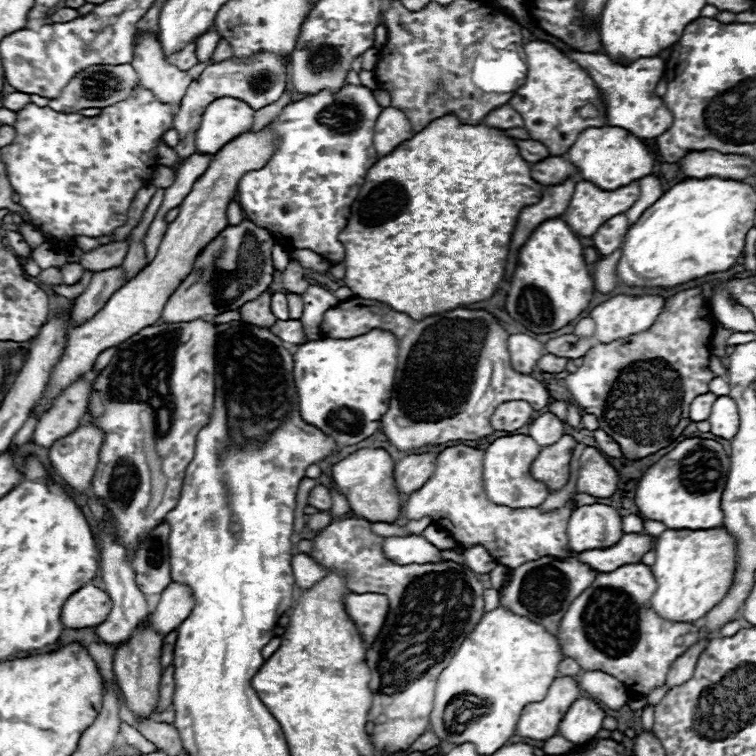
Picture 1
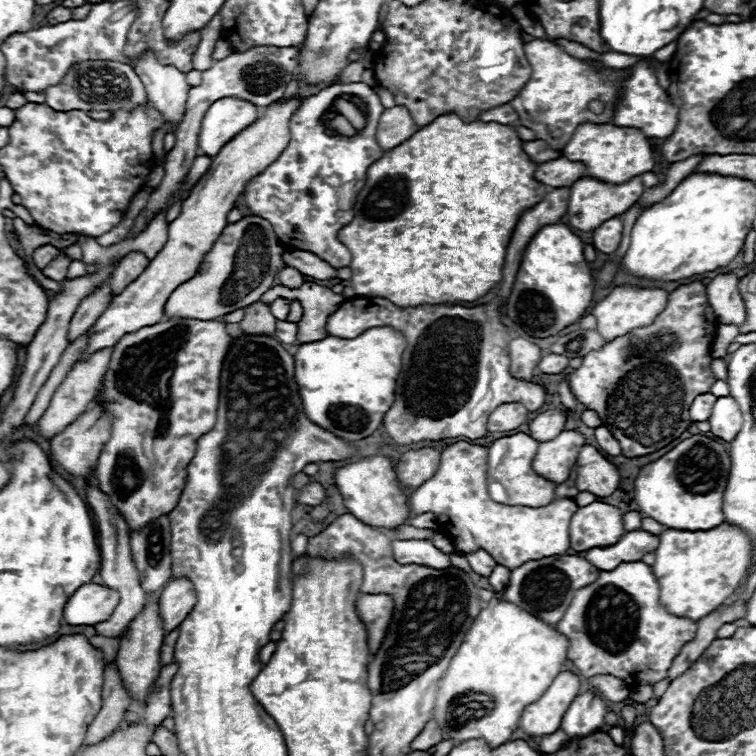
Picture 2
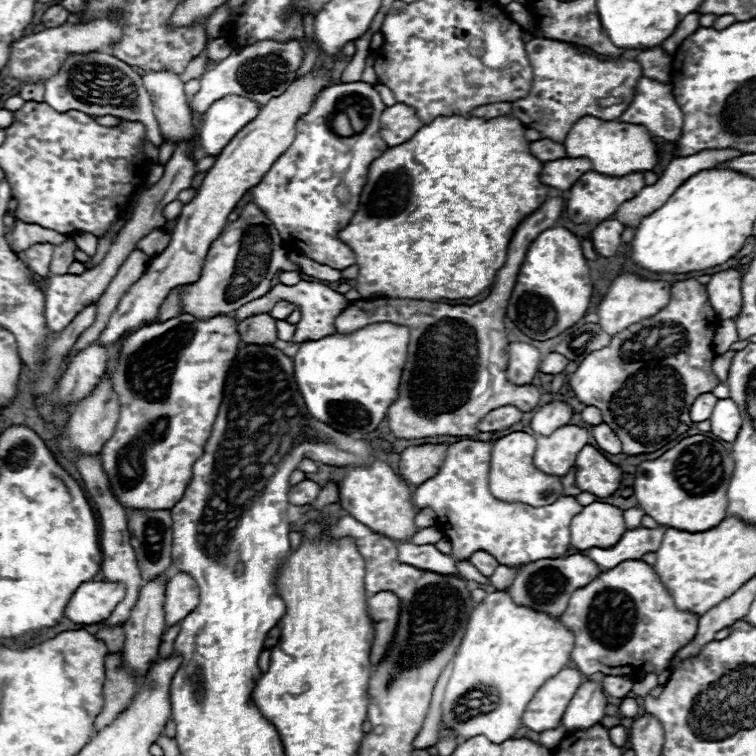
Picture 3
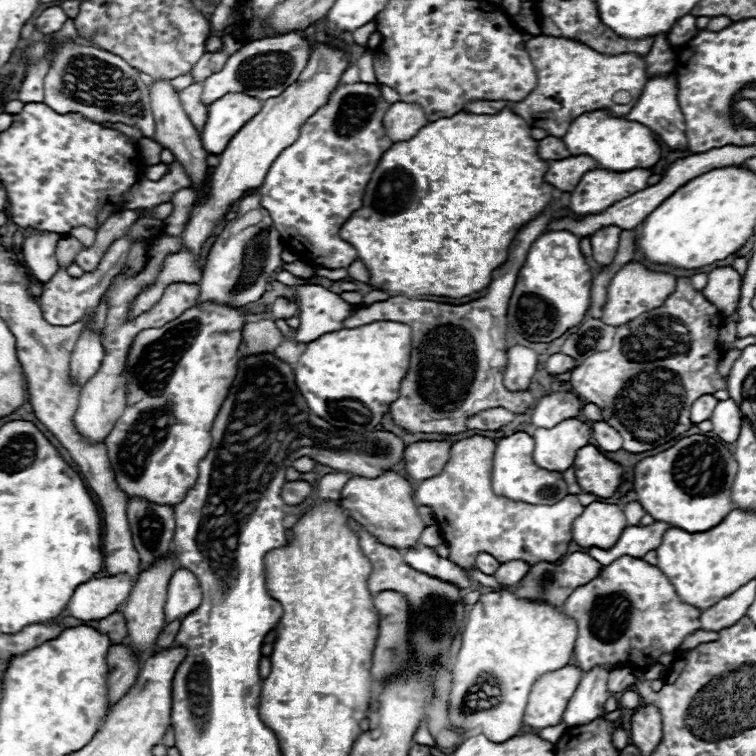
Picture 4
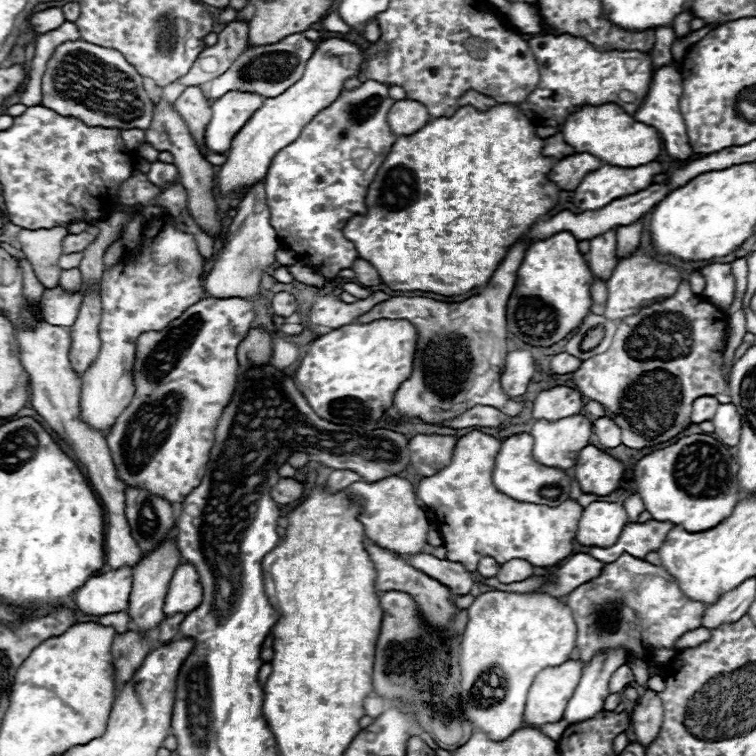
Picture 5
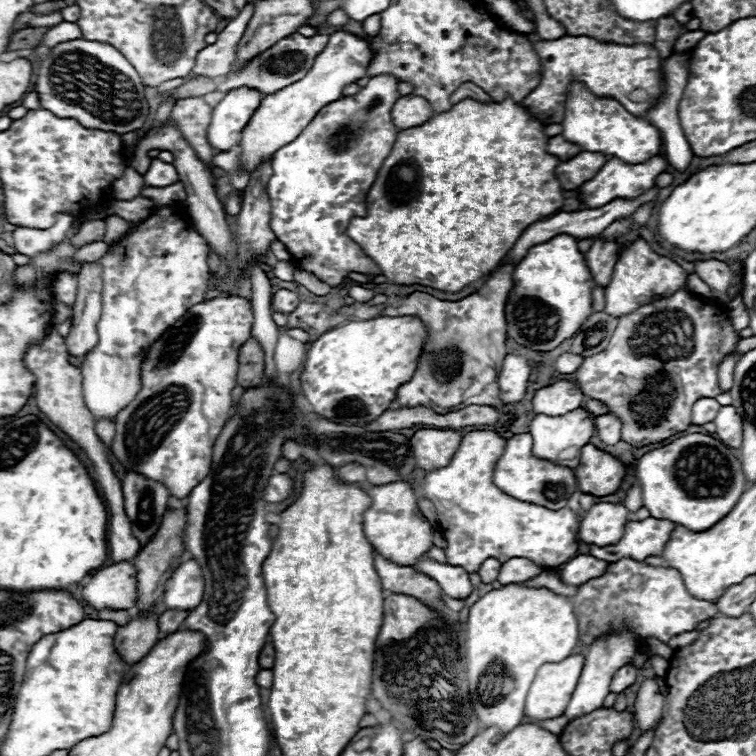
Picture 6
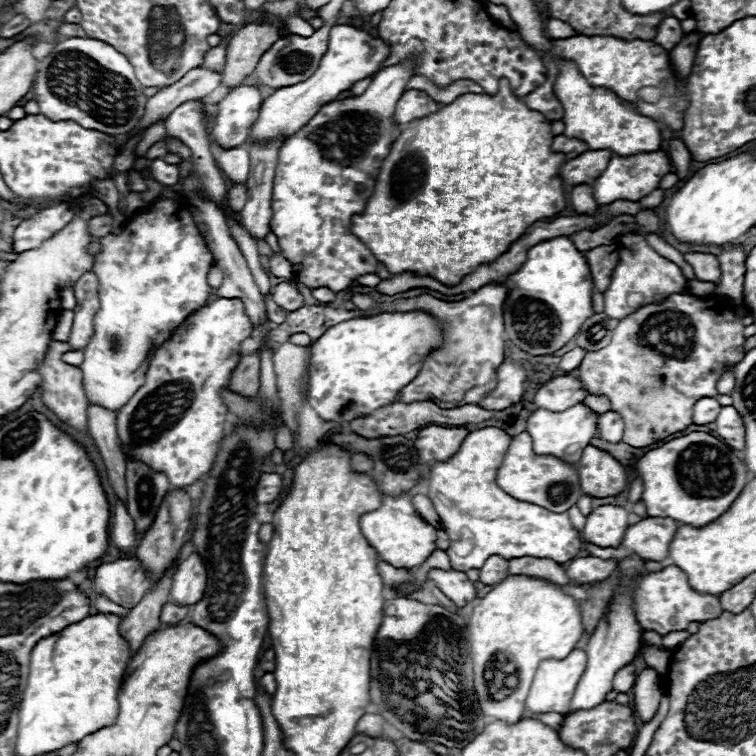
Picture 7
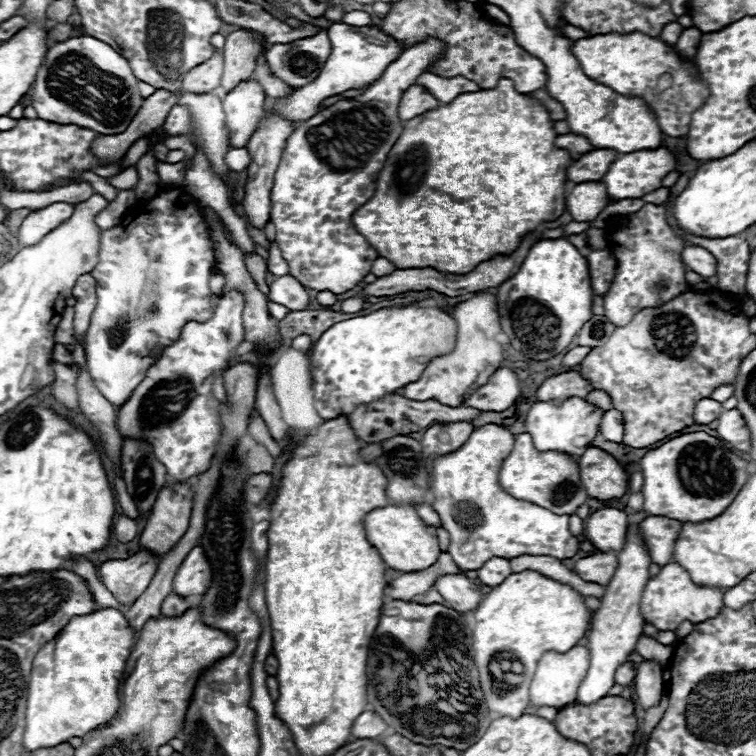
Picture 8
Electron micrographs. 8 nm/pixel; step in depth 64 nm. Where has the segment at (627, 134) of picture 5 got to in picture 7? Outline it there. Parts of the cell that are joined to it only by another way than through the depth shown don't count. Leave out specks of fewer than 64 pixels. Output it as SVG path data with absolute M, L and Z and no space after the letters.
M560 60L558 70L560 74L554 82L554 94L564 106L564 136L580 138L590 146L590 150L610 150L616 156L632 156L638 152L660 150L662 134L656 120L642 116L634 104L624 102L612 90L594 88L572 60Z

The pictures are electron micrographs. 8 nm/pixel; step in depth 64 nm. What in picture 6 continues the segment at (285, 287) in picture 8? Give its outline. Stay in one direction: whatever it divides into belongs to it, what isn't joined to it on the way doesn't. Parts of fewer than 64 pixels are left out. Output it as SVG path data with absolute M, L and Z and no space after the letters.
M286 288L276 290L274 296L272 296L272 308L278 310L278 312L282 312L282 314L294 312L298 308L298 304L300 304L298 294L292 292L292 290L286 290Z

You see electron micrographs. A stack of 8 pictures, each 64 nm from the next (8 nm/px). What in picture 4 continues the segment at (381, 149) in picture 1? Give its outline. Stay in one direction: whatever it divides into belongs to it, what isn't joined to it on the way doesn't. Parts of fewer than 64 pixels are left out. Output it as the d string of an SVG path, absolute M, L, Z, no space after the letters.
M408 102L392 104L384 116L384 128L392 142L410 140L426 124L428 120L422 106L408 104Z

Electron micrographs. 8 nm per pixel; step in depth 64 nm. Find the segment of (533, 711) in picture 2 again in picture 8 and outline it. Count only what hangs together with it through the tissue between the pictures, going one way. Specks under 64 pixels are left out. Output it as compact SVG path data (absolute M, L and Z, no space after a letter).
M574 646L570 652L546 652L542 660L538 662L538 668L534 672L534 680L530 684L530 704L532 706L552 706L562 708L564 704L572 702L578 694L578 688L586 676L590 664L590 650L586 646Z

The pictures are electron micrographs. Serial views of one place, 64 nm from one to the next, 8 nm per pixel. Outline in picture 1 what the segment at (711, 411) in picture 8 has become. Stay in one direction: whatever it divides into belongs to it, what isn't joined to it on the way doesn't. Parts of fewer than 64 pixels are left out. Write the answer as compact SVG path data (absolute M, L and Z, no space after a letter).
M708 392L708 394L702 394L702 396L694 398L694 402L690 404L690 420L692 420L692 422L708 420L714 400L716 400L716 396L714 396L712 392Z

